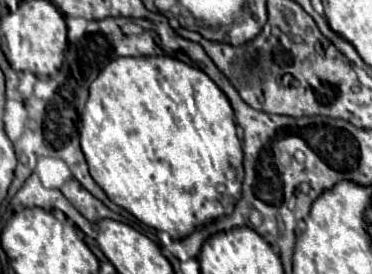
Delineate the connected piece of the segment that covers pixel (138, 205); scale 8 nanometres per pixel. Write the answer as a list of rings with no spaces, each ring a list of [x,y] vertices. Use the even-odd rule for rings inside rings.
[[[140,56],[140,58],[116,58],[110,62],[98,78],[90,84],[90,96],[86,102],[86,108],[80,116],[81,128],[79,130],[80,146],[86,162],[90,166],[90,176],[94,182],[106,192],[106,196],[118,204],[120,208],[128,210],[132,216],[136,216],[140,222],[168,232],[172,240],[182,240],[190,236],[194,230],[200,230],[202,226],[214,222],[220,216],[228,216],[234,212],[240,196],[242,196],[242,182],[244,182],[244,152],[242,152],[242,142],[236,136],[236,122],[234,122],[234,112],[232,106],[226,98],[226,94],[198,68],[188,66],[176,58],[170,56]]]

